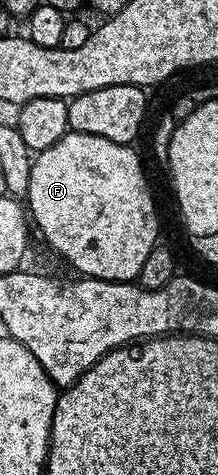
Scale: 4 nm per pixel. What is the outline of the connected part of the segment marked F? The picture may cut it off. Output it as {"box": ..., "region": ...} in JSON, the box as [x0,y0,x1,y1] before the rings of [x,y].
{"box":[26,130,160,283],"region":[[[69,130],[67,135],[63,135],[50,149],[35,152],[32,168],[30,169],[30,185],[26,196],[26,211],[31,222],[40,230],[40,235],[73,267],[73,272],[89,279],[105,279],[111,283],[127,283],[135,280],[140,274],[146,257],[150,257],[152,250],[158,245],[156,234],[160,231],[160,223],[156,220],[156,203],[152,200],[152,191],[148,188],[148,179],[144,176],[144,167],[140,164],[140,155],[136,152],[135,146],[127,143],[115,143],[106,137],[94,137],[90,133],[78,133]]]}

